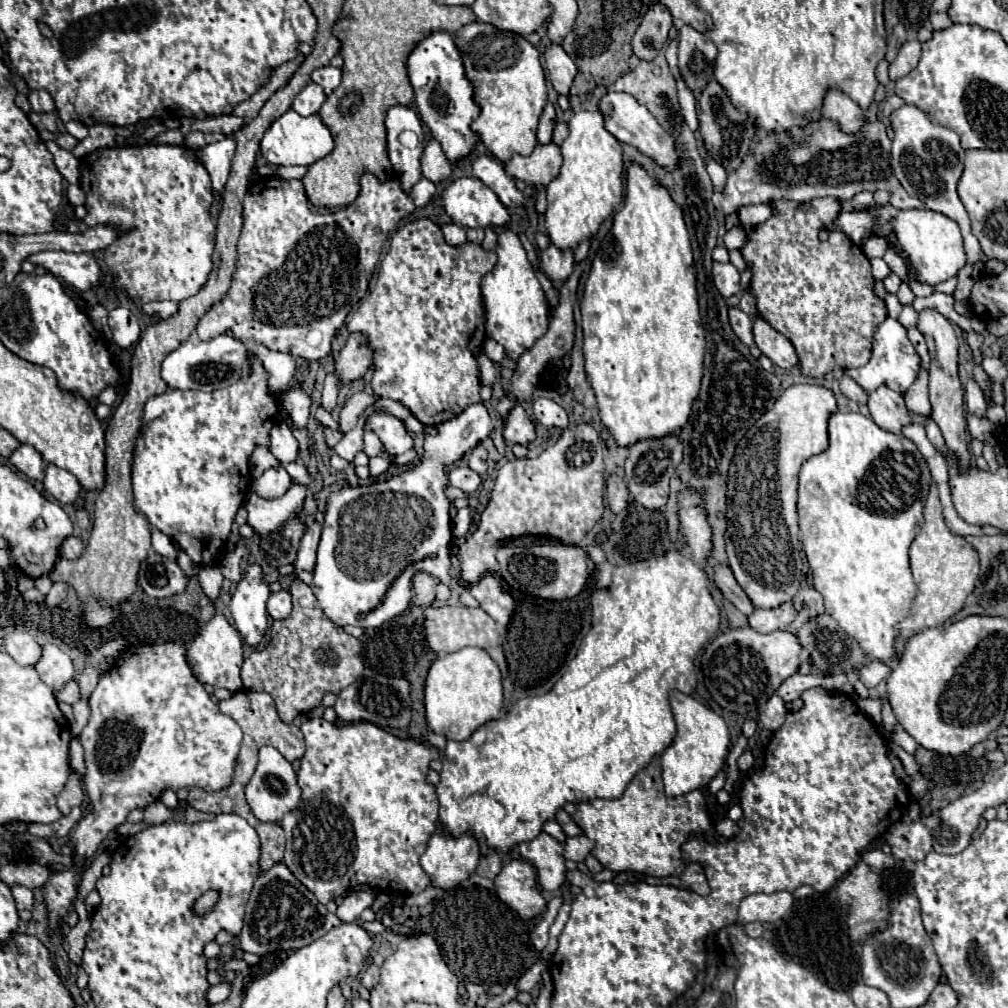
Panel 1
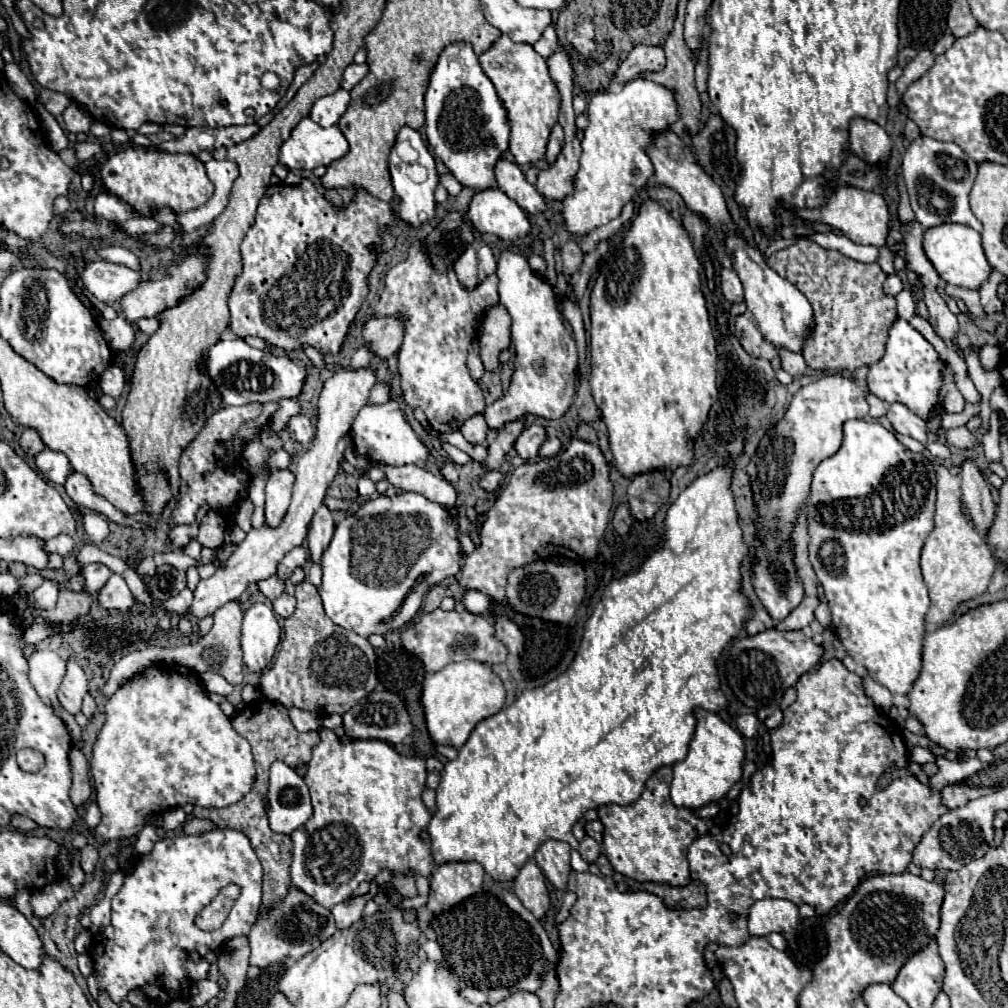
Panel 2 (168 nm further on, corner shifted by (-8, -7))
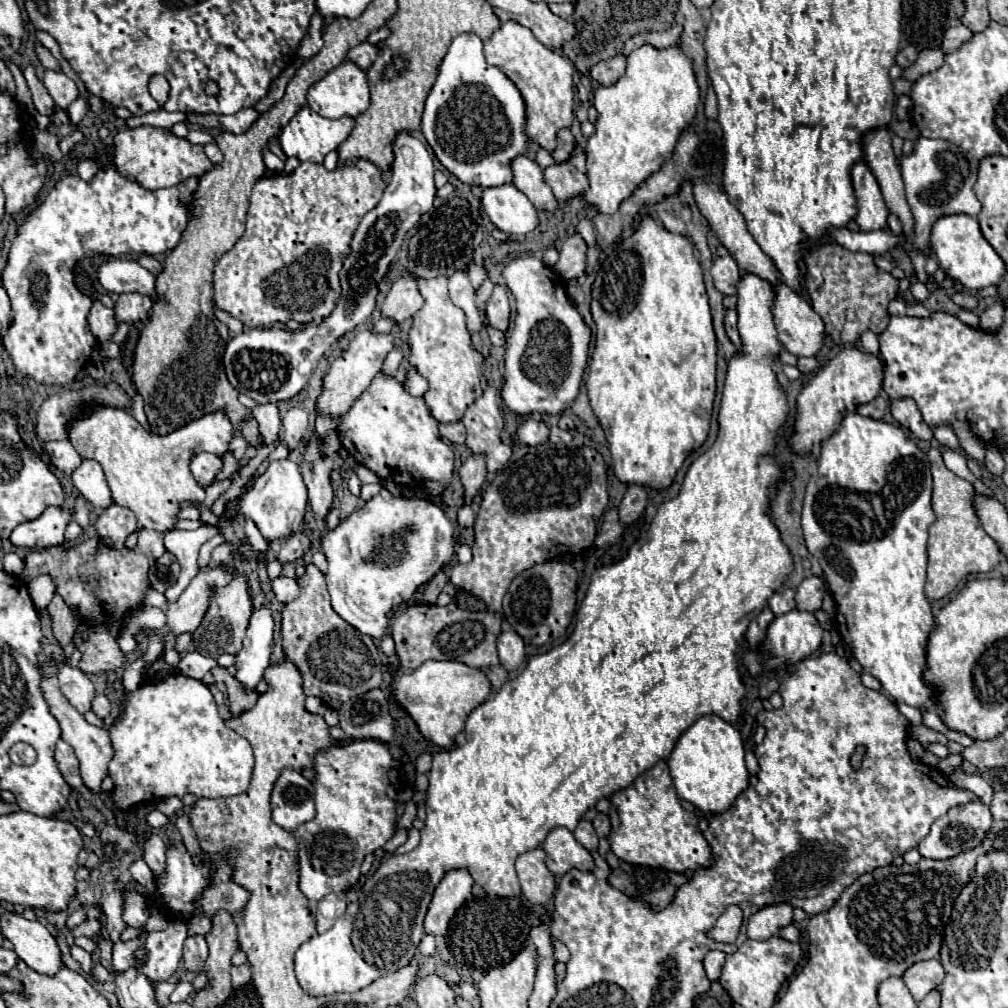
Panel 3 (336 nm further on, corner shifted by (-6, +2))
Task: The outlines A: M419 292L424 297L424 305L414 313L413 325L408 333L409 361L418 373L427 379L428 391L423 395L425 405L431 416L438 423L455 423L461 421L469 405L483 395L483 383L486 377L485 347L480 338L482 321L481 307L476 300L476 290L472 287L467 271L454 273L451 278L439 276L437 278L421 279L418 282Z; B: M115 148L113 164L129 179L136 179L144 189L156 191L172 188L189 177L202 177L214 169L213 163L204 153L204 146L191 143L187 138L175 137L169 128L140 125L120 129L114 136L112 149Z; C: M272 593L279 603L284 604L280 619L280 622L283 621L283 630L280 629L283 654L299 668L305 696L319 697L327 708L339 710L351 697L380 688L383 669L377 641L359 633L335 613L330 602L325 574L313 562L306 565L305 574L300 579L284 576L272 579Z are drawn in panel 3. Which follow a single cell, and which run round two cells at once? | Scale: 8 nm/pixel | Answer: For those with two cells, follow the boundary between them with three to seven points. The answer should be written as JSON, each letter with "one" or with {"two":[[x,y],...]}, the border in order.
{"A":{"two":[[448,278],[448,297],[464,313],[467,329],[474,347],[484,353]]},"B":"one","C":{"two":[[298,579],[299,592],[294,599],[284,604]]}}

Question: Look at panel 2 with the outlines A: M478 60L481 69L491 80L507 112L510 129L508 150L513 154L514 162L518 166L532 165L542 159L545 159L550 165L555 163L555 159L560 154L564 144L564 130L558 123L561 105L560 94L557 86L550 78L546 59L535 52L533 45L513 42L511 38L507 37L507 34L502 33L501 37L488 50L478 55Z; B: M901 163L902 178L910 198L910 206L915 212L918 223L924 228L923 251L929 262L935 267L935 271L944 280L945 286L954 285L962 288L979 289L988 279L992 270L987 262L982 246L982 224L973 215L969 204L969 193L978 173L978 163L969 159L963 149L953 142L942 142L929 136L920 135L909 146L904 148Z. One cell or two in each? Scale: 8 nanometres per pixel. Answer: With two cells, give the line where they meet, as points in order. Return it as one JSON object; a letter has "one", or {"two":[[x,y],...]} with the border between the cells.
{"A":{"two":[[557,123],[550,129],[545,146],[545,158]]},"B":{"two":[[924,229],[939,223],[956,222],[966,224],[979,232]]}}

